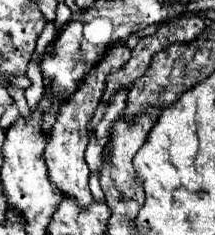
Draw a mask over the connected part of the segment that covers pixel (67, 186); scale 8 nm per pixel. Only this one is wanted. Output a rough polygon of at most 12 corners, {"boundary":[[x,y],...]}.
{"boundary":[[109,46],[79,90],[59,108],[45,162],[51,182],[93,202],[85,162],[87,124],[105,76],[131,56]]}

